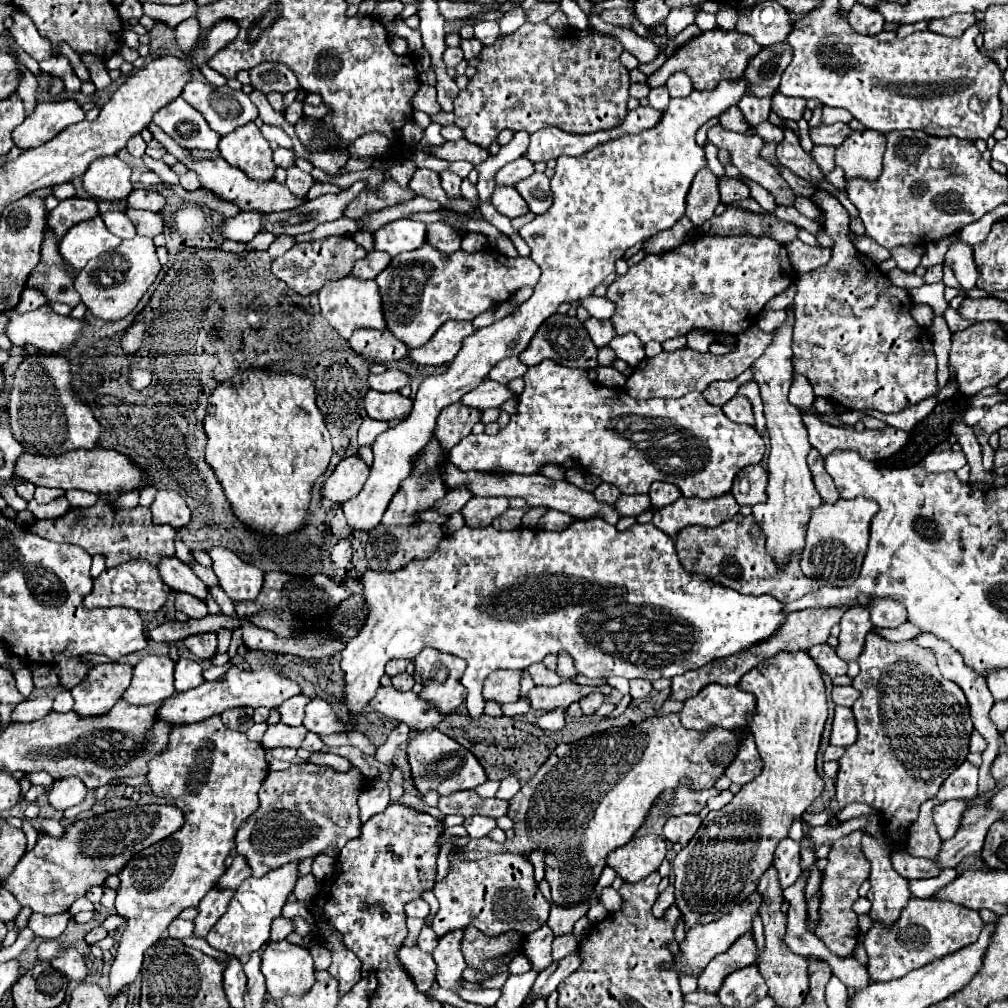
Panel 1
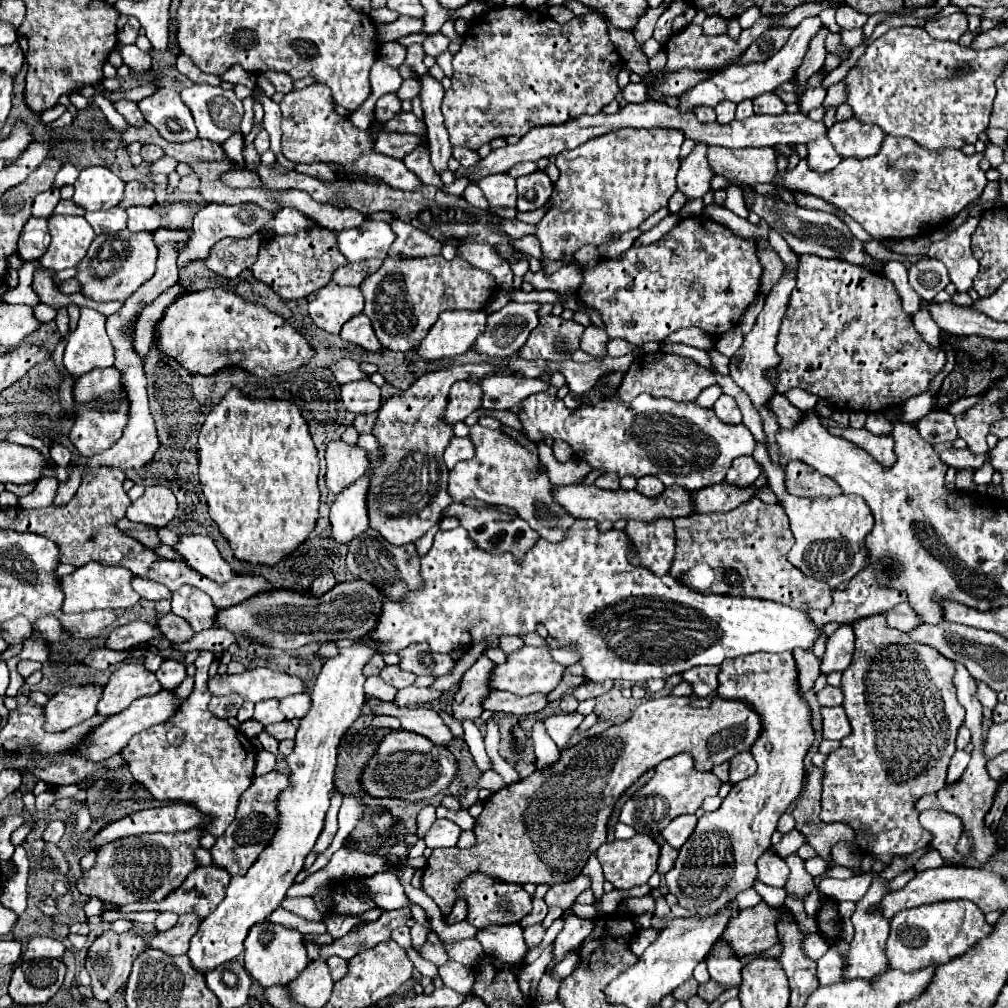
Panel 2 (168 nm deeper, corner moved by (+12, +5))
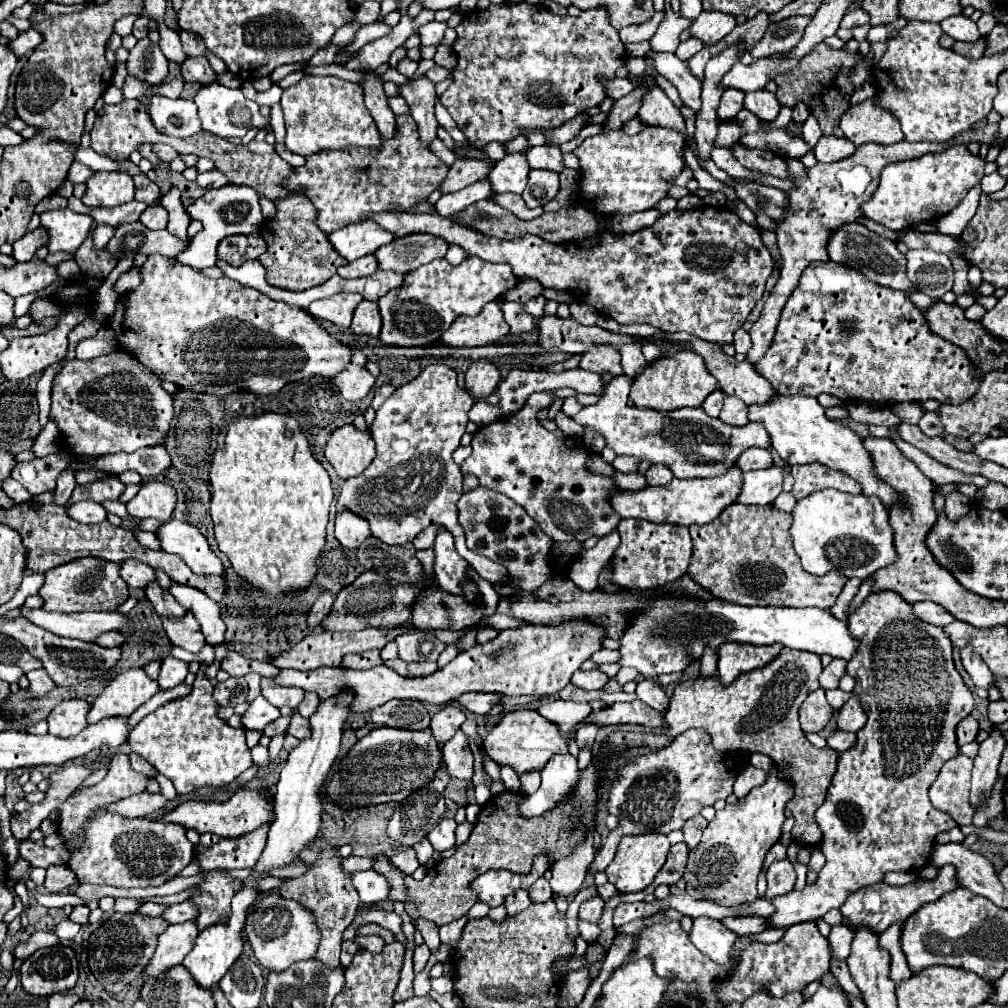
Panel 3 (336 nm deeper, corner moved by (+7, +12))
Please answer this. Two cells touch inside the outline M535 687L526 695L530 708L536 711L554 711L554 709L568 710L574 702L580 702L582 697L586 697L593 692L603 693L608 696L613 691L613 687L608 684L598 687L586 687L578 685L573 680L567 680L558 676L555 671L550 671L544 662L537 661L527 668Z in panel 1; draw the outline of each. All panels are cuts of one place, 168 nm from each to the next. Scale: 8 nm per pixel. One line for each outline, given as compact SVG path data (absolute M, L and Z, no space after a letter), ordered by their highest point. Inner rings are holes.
M537 661L536 663L532 663L527 668L532 681L534 681L534 685L537 687L556 687L556 685L561 685L563 682L567 680L561 676L558 676L555 671L550 671L544 665L544 662Z
M566 680L556 687L535 686L526 695L530 708L536 711L554 711L554 709L568 710L568 707L574 702L580 702L582 697L586 697L593 692L603 693L608 696L613 691L613 687L608 684L599 685L598 687L586 687L578 685L573 680Z

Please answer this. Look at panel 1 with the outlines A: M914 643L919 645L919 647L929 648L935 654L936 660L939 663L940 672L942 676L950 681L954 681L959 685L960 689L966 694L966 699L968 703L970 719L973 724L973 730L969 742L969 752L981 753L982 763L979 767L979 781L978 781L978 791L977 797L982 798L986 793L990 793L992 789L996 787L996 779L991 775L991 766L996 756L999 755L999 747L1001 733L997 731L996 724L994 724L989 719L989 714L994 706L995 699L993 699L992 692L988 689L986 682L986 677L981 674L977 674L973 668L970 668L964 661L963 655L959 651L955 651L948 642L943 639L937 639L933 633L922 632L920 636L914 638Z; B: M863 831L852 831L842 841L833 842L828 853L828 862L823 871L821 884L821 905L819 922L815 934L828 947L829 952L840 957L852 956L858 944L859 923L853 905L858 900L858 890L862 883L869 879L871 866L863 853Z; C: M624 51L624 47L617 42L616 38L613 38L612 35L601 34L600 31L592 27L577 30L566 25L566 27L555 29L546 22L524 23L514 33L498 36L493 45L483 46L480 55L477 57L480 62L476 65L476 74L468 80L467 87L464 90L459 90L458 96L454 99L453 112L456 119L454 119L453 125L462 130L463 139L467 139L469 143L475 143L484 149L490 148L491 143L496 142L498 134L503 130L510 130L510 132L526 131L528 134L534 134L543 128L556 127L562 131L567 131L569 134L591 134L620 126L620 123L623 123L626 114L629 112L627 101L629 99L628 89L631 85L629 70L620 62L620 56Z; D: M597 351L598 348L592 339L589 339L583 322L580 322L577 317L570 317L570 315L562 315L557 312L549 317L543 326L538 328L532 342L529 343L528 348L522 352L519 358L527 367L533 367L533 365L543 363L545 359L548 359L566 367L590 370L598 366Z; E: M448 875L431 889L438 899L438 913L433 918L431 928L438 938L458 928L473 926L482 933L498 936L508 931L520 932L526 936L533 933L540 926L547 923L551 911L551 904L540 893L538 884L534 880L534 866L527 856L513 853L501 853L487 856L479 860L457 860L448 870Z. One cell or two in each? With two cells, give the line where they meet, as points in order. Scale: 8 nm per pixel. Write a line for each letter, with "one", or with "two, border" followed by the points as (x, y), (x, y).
A: two, border (973, 730), (985, 740), (986, 745), (981, 753)
B: one
C: one
D: one
E: one

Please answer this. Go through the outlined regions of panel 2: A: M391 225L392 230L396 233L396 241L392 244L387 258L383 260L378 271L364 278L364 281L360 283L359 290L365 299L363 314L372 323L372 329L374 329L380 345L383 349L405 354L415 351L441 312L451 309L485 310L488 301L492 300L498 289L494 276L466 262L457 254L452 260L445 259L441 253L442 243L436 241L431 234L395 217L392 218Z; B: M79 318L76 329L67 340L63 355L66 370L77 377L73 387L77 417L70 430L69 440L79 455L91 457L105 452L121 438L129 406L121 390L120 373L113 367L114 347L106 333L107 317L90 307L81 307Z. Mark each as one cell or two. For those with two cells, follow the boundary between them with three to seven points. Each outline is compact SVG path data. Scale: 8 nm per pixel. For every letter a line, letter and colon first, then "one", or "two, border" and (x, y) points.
A: two, border (441, 253), (427, 256), (388, 254)
B: two, border (112, 366), (91, 369), (77, 377)

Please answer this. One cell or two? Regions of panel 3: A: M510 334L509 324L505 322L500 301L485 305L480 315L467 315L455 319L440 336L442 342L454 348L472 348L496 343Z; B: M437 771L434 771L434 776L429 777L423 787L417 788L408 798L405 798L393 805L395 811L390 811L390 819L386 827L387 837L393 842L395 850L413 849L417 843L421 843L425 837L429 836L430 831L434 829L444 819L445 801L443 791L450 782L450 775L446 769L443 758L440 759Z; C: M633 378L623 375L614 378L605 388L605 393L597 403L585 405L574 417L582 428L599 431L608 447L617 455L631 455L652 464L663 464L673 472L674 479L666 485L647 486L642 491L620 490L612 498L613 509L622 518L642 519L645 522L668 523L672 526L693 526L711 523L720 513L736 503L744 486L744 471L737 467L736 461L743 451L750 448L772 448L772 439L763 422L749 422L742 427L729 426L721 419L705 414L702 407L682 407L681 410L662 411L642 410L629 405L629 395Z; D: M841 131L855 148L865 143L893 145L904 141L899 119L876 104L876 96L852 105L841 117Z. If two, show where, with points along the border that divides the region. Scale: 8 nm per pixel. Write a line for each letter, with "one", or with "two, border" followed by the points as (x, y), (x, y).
A: one
B: one
C: two, border (735, 465), (733, 464), (724, 473), (709, 477), (674, 477)
D: one

